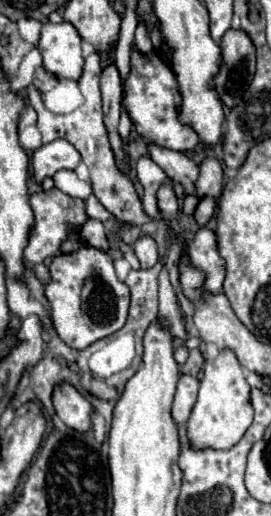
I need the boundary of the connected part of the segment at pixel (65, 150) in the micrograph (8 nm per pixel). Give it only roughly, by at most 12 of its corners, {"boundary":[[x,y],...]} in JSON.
{"boundary":[[66,140],[40,146],[32,156],[34,178],[74,170],[80,152]]}

